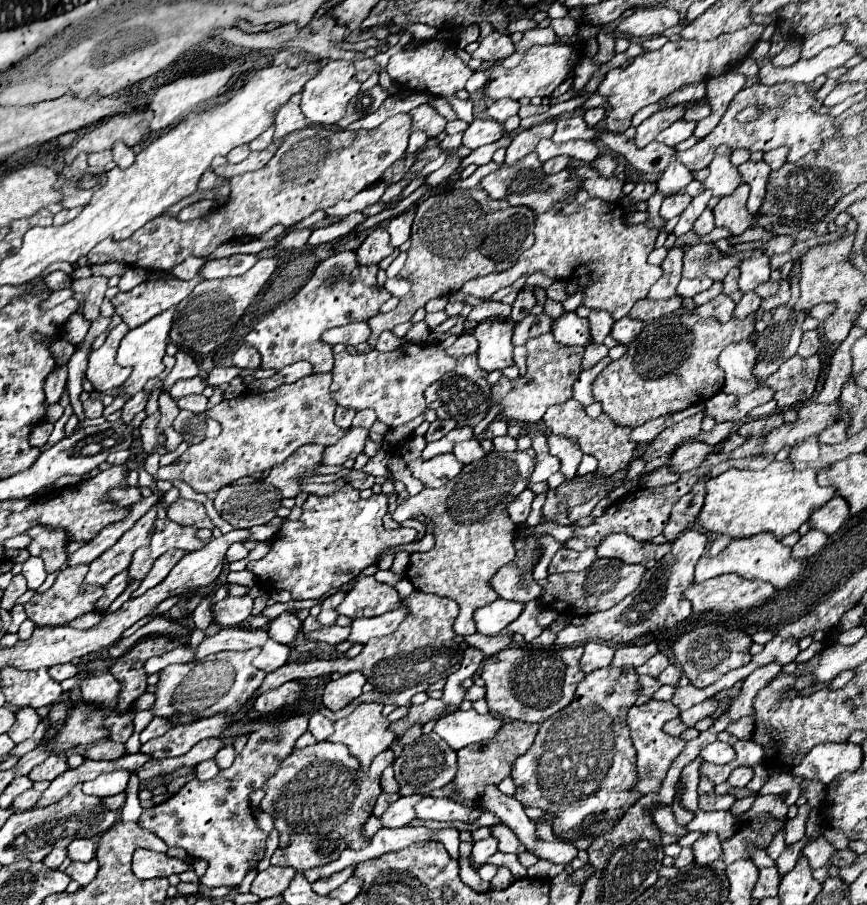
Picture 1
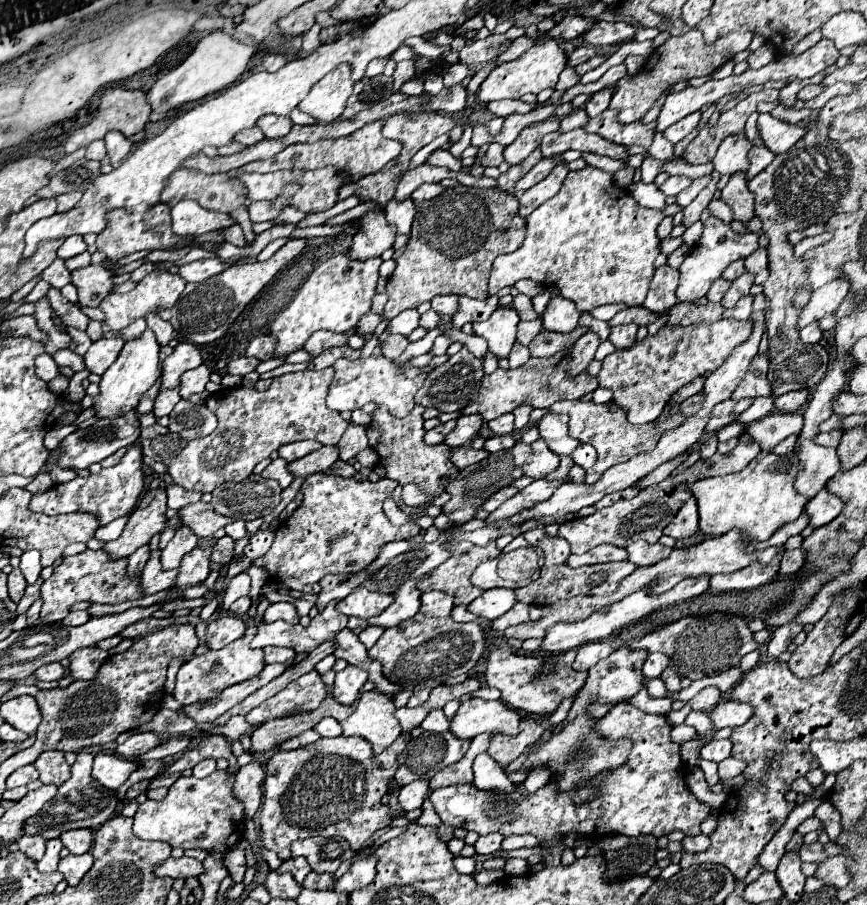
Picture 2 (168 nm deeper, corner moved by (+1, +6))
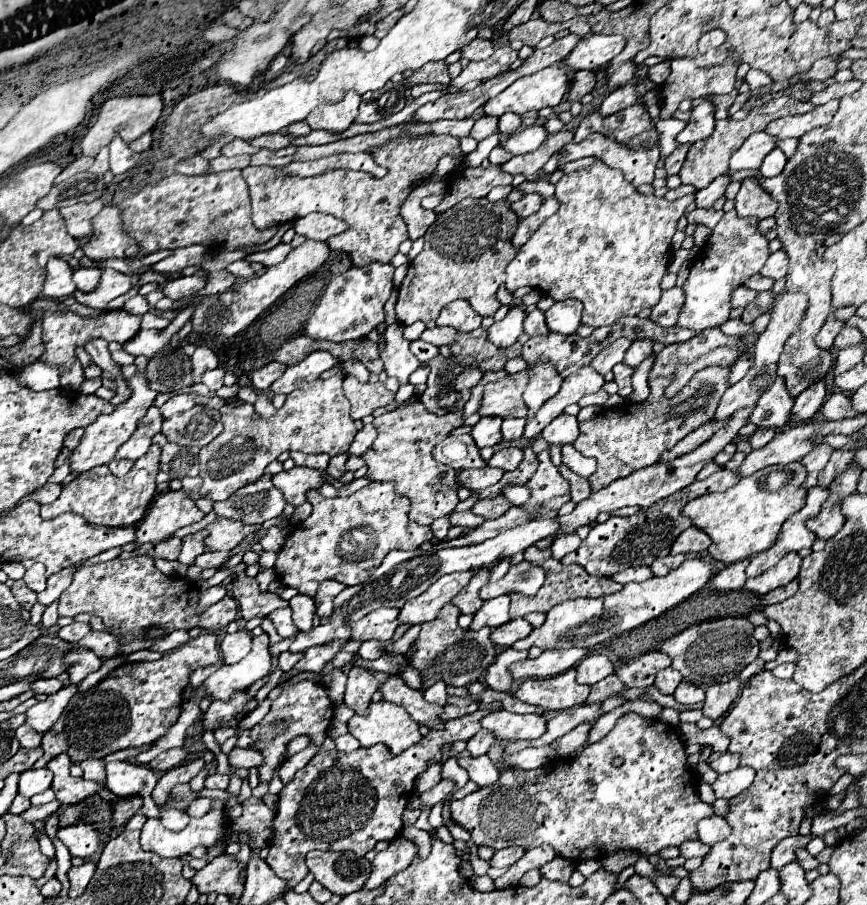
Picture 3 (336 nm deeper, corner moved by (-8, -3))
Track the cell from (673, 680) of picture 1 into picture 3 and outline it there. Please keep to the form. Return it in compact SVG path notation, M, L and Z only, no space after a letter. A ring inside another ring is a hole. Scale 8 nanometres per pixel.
M681 682L679 686L677 686L677 690L675 690L675 700L679 702L679 704L683 704L683 706L689 706L689 704L697 704L697 702L703 702L705 700L705 690L703 688L699 688L699 686L695 686L695 684L691 684L691 682Z

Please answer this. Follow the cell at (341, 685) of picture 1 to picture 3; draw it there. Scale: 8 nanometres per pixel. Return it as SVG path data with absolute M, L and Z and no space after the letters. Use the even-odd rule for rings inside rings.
M353 666L347 678L345 704L357 714L365 716L371 704L371 696L385 684L385 678L389 678L387 672L371 672L367 668Z

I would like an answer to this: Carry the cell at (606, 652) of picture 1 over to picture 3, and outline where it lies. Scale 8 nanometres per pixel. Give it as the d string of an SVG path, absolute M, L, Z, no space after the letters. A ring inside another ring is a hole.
M591 654L577 664L577 682L579 684L591 686L591 684L607 678L609 674L613 674L613 664L603 654Z

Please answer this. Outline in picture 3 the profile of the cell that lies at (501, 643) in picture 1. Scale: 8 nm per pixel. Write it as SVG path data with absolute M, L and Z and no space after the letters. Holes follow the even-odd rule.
M687 558L677 570L669 572L663 578L651 578L643 584L627 584L621 592L615 592L611 596L603 598L577 598L563 604L553 606L547 612L547 620L543 626L535 628L527 638L519 640L515 644L517 650L529 650L533 646L539 646L541 650L563 650L565 646L581 646L581 648L593 648L595 644L613 638L617 634L629 632L651 618L657 618L665 610L677 606L679 602L687 600L691 594L701 590L709 578L715 574L715 562L703 560L703 558Z

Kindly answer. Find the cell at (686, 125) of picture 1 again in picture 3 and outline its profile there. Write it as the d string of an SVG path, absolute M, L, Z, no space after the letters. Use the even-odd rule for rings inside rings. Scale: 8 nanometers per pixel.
M703 100L693 108L693 116L687 124L687 128L677 136L679 144L693 144L697 140L705 140L713 134L715 118L713 118L713 104L709 100Z

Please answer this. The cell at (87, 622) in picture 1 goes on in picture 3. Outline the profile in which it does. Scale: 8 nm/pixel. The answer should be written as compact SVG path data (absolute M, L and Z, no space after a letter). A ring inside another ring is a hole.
M73 622L73 624L65 626L65 628L59 628L57 636L61 640L65 640L65 642L79 642L89 630L91 630L89 624L85 624L85 622Z

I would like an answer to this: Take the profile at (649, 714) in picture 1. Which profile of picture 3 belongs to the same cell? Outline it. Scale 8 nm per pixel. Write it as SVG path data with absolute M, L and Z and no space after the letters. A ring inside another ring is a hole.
M635 712L623 714L603 740L589 744L575 758L557 758L535 770L503 770L497 786L481 788L451 802L451 818L469 830L475 846L489 846L493 850L521 846L529 850L549 844L557 856L579 862L603 858L617 850L635 850L649 856L667 846L681 846L685 840L697 838L697 822L707 816L713 816L713 808L697 796L697 780L687 768L687 752L679 732ZM617 756L623 758L619 768L611 764Z

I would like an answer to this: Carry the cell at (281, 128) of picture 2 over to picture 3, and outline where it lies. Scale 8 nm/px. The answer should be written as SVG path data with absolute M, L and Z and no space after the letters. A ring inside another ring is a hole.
M265 134L261 138L255 138L251 144L257 148L269 148L269 150L281 150L287 148L291 142L291 136L283 136L283 134Z

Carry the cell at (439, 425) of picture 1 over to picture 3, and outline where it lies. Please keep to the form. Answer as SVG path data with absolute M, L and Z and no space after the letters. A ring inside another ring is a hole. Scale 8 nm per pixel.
M469 434L445 438L443 442L439 442L435 446L433 456L437 462L443 462L445 466L451 466L455 470L487 466L487 462L479 456L479 448L475 446L475 442Z

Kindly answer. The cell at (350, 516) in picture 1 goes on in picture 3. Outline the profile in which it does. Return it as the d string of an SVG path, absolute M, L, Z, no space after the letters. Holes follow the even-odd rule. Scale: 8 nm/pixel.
M371 482L347 498L323 498L317 490L309 490L307 502L313 506L311 516L295 526L275 562L281 582L305 596L315 596L323 580L361 584L389 550L417 550L433 538L431 528L409 522L411 502L395 494L391 482Z

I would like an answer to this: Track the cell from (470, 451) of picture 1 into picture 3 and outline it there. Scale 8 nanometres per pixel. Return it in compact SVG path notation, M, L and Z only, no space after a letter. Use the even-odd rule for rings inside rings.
M481 468L481 470L463 470L457 478L459 486L463 488L469 488L469 490L483 490L483 488L489 488L493 484L497 484L501 480L503 472L499 468Z

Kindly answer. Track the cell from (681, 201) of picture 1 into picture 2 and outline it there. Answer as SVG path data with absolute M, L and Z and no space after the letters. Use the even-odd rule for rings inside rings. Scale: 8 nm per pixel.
M710 175L696 179L696 181L686 189L686 191L682 191L682 193L676 197L676 205L680 205L682 209L684 209L684 207L688 207L688 205L692 203L692 199L694 199L694 197L696 197L696 195L698 195L698 193L708 185L708 183L710 183L710 179L712 179Z

